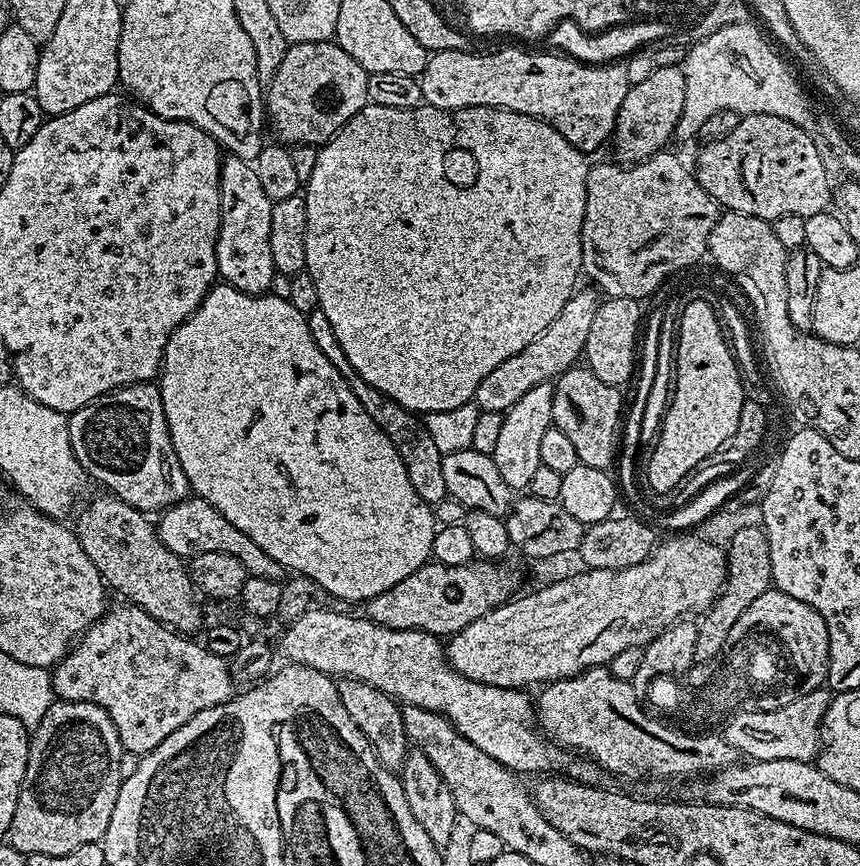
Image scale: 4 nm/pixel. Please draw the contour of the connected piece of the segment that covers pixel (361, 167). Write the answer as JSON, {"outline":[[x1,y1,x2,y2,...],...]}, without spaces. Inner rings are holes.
{"outline":[[368,104,362,110,358,110,358,114,354,114,354,118,350,118,350,122,343,124,336,131,335,136,319,149,314,174,310,174,308,183,302,192,306,202,306,262,304,266,310,274,310,278,314,278,317,305,322,310,322,314,326,314,326,319,329,320,330,327,342,346,342,354,346,354,346,358,350,358,350,366,354,366,356,373,366,382,370,382,370,386,374,386,374,390,382,390,382,394,394,398,394,402,398,402,398,406,417,414,454,410,455,407,471,401,478,390,478,382,482,382,482,378,486,378,486,374,490,374,490,370,494,370,494,366,498,366,498,362,506,362,506,358,514,358,514,354,518,354,518,350,523,350,525,346,530,346,530,342,537,340,542,334,542,330,546,330,546,326,550,326,550,322,554,322,554,318,558,318,558,314,562,314,562,306,566,306,572,293,577,291,576,279,581,279,582,276,580,266,582,262,582,222,586,214,586,178,589,167,589,157,574,146,570,146,570,142,566,142,566,138,562,138,562,134,558,134,558,130,554,130,554,126,550,126,544,120,510,110,459,108,453,112,447,112,441,108,427,106,410,110,390,110,390,106,378,106,377,104]]}

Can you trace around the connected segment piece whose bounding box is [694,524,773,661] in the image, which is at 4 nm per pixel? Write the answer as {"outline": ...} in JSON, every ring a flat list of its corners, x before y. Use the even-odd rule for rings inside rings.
{"outline":[[748,524,740,528,732,536,732,541,726,544,726,559,728,562,728,578,720,596,708,607,707,612,699,617,696,624,696,642,694,644,694,658,698,660,715,661,716,655,723,648,729,647,730,629,734,622,742,618,746,606,754,602,762,593,773,587,772,583,772,555,768,539,763,527]]}

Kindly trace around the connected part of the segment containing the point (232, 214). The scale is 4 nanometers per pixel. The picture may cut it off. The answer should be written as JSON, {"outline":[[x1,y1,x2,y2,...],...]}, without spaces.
{"outline":[[231,154,223,157,220,165,220,229,218,230,218,238,216,239,216,270,219,279,225,284,234,286,238,290,242,290,251,296,263,296,273,291,272,283,278,280,278,273,274,266,274,258,270,255,270,210,273,206,273,200,266,198,265,192,262,190,262,185,258,174,254,174,251,163]]}

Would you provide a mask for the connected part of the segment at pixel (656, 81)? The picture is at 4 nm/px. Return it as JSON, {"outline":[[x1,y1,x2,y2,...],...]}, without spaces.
{"outline":[[666,66,650,74,645,81,631,85,619,107,612,147,619,163,636,163,667,147,666,142,673,139,677,122,684,108,686,82,683,69]]}

